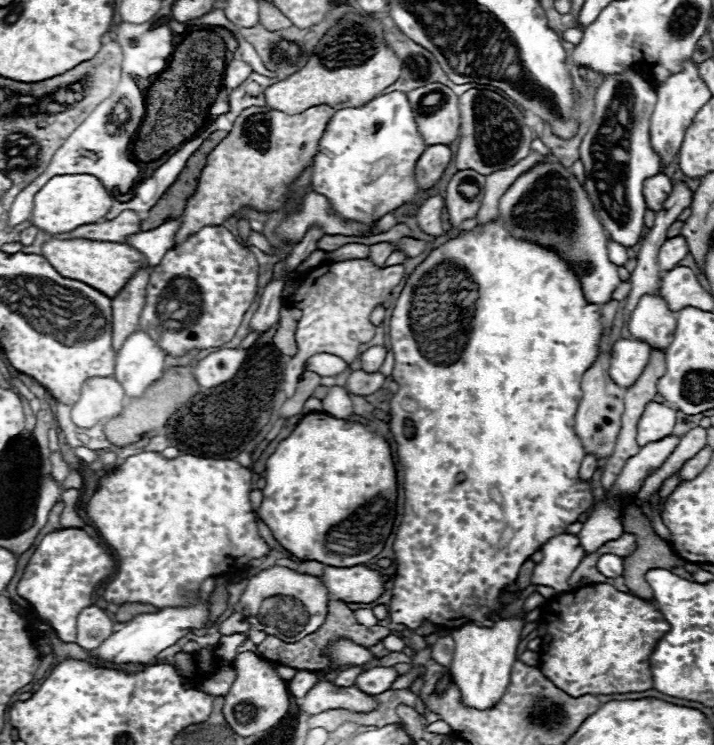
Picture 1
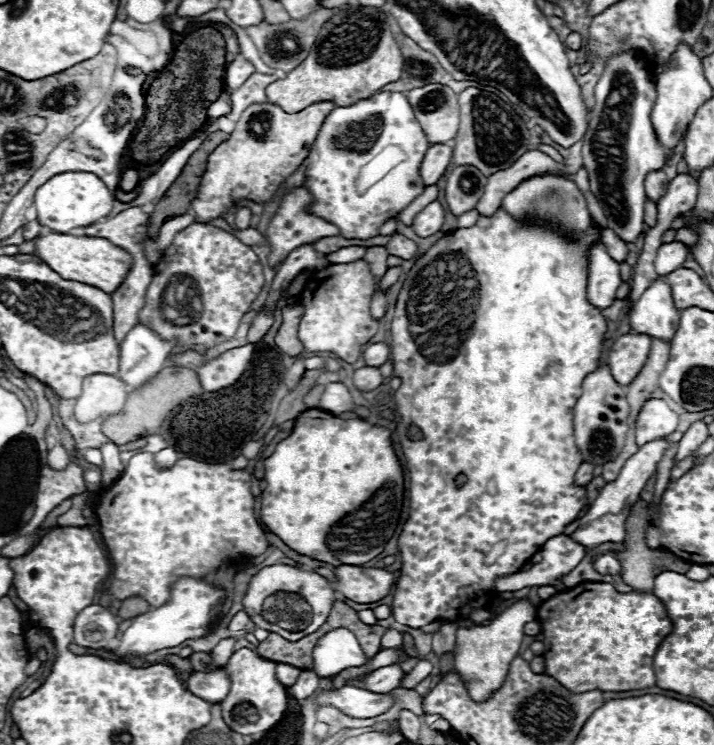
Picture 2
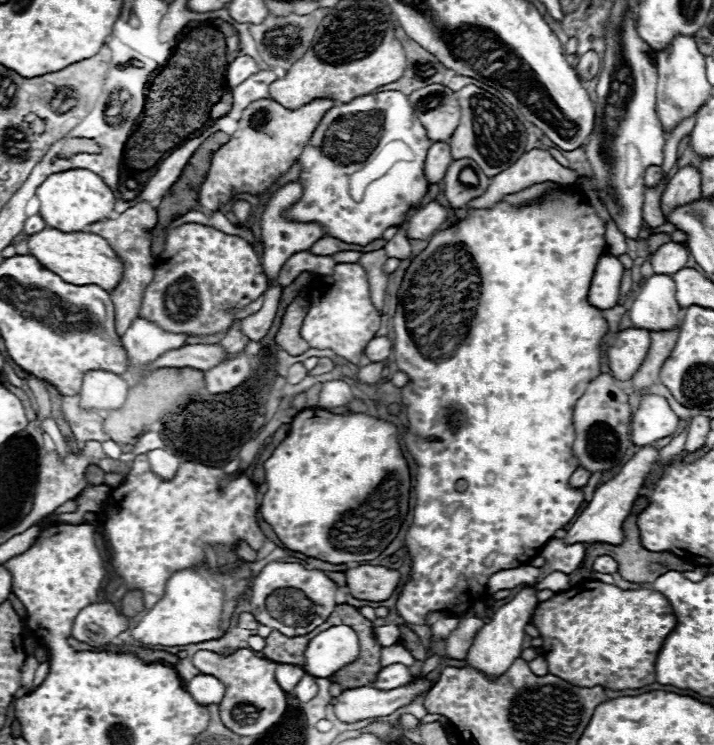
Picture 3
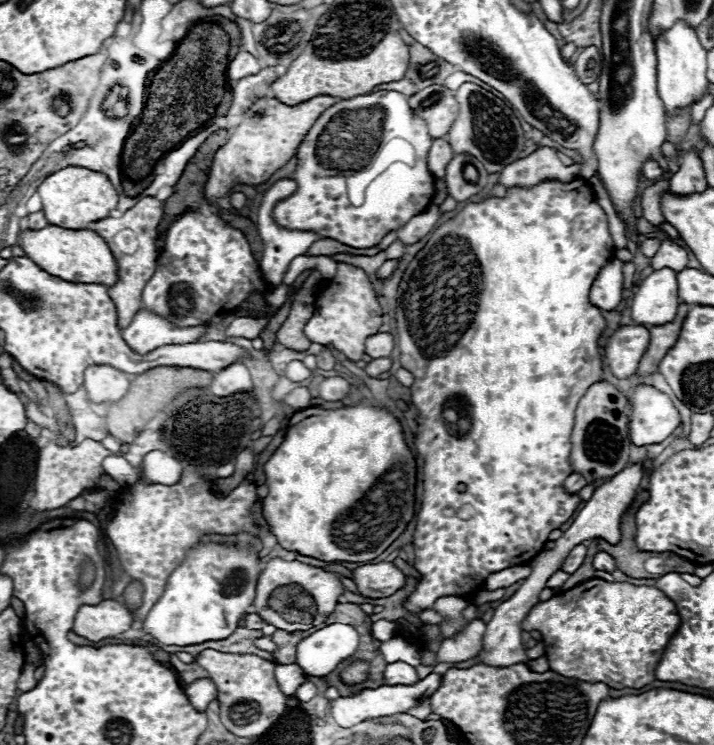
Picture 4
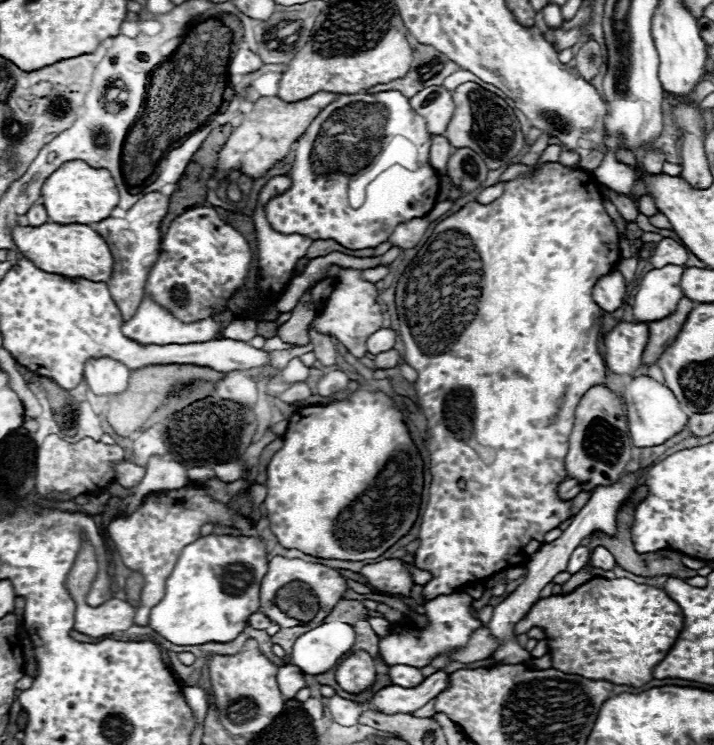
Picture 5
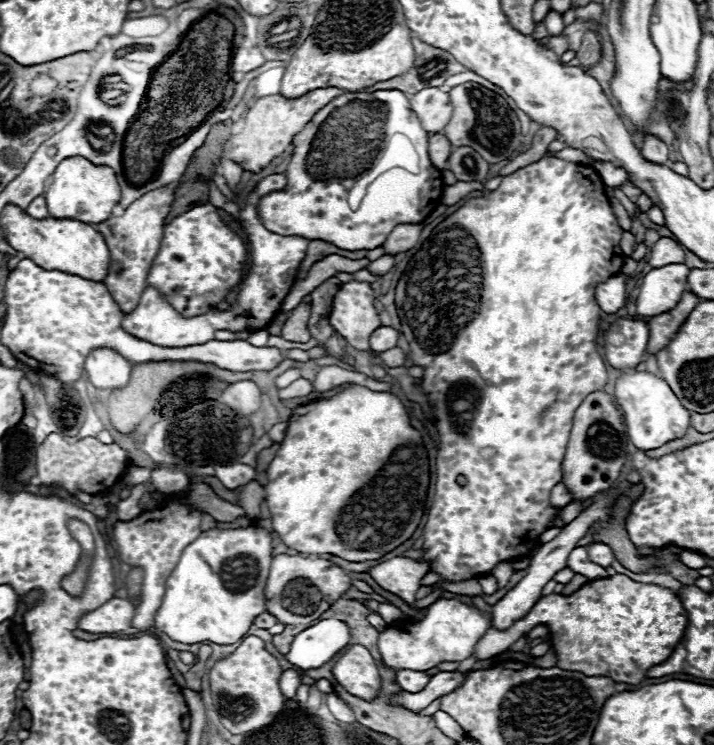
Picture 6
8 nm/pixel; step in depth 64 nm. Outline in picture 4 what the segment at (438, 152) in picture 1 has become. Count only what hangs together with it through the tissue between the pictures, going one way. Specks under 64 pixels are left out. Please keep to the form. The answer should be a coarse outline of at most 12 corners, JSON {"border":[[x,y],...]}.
{"border":[[434,140],[428,152],[430,174],[444,178],[448,162],[454,158],[450,144]]}

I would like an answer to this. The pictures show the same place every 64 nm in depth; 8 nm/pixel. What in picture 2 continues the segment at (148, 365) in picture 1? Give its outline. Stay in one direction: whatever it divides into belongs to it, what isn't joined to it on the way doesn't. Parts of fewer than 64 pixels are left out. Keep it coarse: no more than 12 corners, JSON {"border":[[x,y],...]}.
{"border":[[136,324],[120,344],[116,376],[128,392],[164,368],[170,342]]}

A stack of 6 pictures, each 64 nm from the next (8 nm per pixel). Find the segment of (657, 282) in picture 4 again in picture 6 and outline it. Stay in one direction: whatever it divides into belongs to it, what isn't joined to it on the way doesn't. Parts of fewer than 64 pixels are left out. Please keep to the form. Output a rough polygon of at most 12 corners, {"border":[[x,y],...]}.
{"border":[[668,264],[642,278],[636,314],[652,318],[684,294],[686,264]]}

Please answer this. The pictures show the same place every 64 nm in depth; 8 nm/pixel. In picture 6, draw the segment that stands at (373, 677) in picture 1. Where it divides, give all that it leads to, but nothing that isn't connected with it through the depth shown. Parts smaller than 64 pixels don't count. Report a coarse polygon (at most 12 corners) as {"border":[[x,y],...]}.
{"border":[[396,670],[402,690],[418,692],[430,676],[420,670]]}

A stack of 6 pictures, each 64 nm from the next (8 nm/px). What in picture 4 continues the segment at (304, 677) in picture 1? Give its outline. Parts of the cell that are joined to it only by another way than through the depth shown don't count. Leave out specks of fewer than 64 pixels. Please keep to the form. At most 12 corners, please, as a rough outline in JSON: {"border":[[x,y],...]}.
{"border":[[308,680],[296,690],[302,702],[316,696],[316,686]]}

